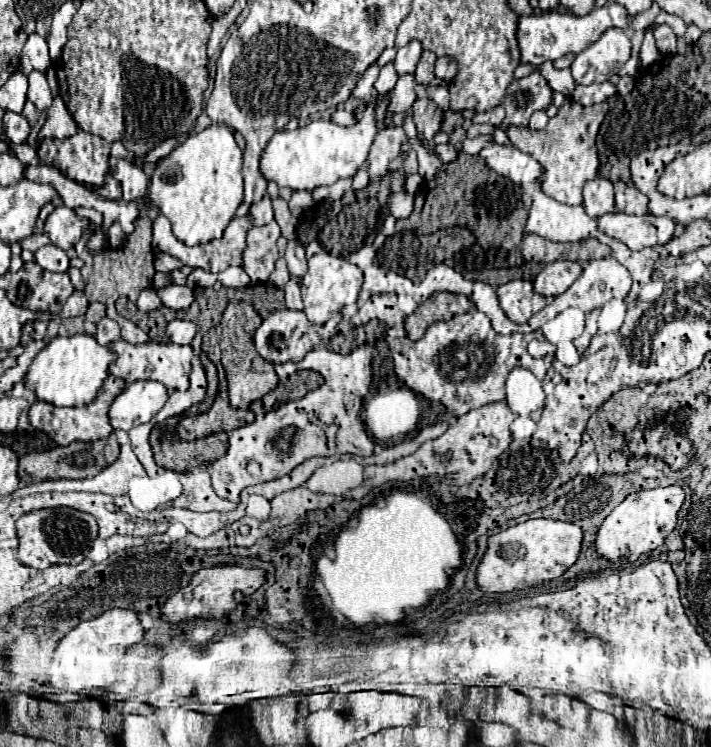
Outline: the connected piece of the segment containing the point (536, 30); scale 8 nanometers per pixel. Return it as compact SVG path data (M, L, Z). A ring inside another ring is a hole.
M606 3L604 7L594 9L584 17L576 17L572 13L558 13L558 11L532 13L526 17L520 15L516 37L522 53L522 63L532 63L538 67L548 59L554 61L566 53L580 53L582 49L598 41L600 35L610 27L620 27L620 29L630 27L630 15L620 3Z

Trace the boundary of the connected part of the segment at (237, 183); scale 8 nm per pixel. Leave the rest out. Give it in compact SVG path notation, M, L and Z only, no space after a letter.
M212 123L200 133L192 133L184 143L176 145L172 153L156 163L156 169L150 179L148 205L154 205L162 215L166 215L172 223L174 235L186 245L200 245L212 239L220 239L228 223L232 221L236 209L244 199L242 187L242 151L234 141L234 133L226 125Z

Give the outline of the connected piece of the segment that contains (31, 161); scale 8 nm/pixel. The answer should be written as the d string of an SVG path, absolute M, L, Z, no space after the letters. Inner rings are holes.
M10 143L10 147L14 147L14 153L18 155L18 159L20 159L24 165L42 165L42 163L38 163L36 149L26 147L24 143L22 143L22 145L12 145L12 143Z

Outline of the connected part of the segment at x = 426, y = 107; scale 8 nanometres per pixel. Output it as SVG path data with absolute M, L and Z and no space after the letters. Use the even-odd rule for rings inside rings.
M416 99L412 111L414 111L414 123L416 123L418 131L428 141L432 141L432 137L440 131L444 111L432 99Z

